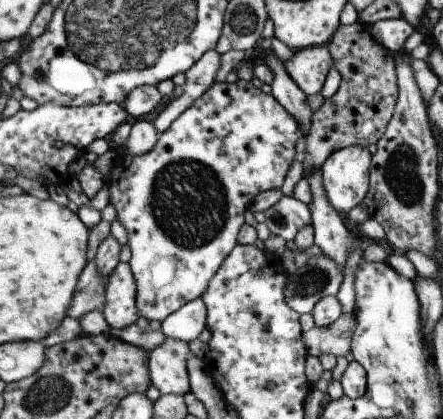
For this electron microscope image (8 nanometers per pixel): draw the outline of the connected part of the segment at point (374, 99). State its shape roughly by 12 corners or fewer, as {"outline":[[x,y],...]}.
{"outline":[[360,21],[325,47],[337,92],[311,115],[303,177],[380,141],[398,97],[393,53]]}

